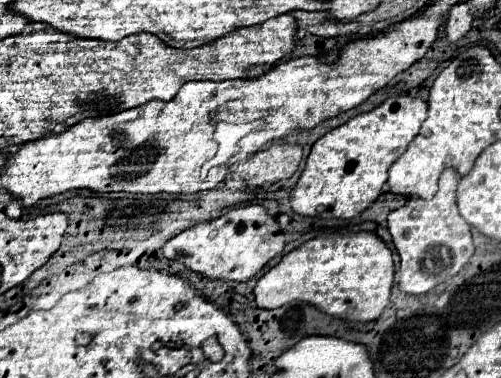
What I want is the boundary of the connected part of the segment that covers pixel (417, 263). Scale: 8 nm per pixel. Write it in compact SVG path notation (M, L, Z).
M454 168L440 176L440 190L432 200L410 198L402 208L388 214L388 230L400 254L400 290L406 294L424 294L436 284L454 276L474 254L470 224L458 214L456 190L460 174Z

